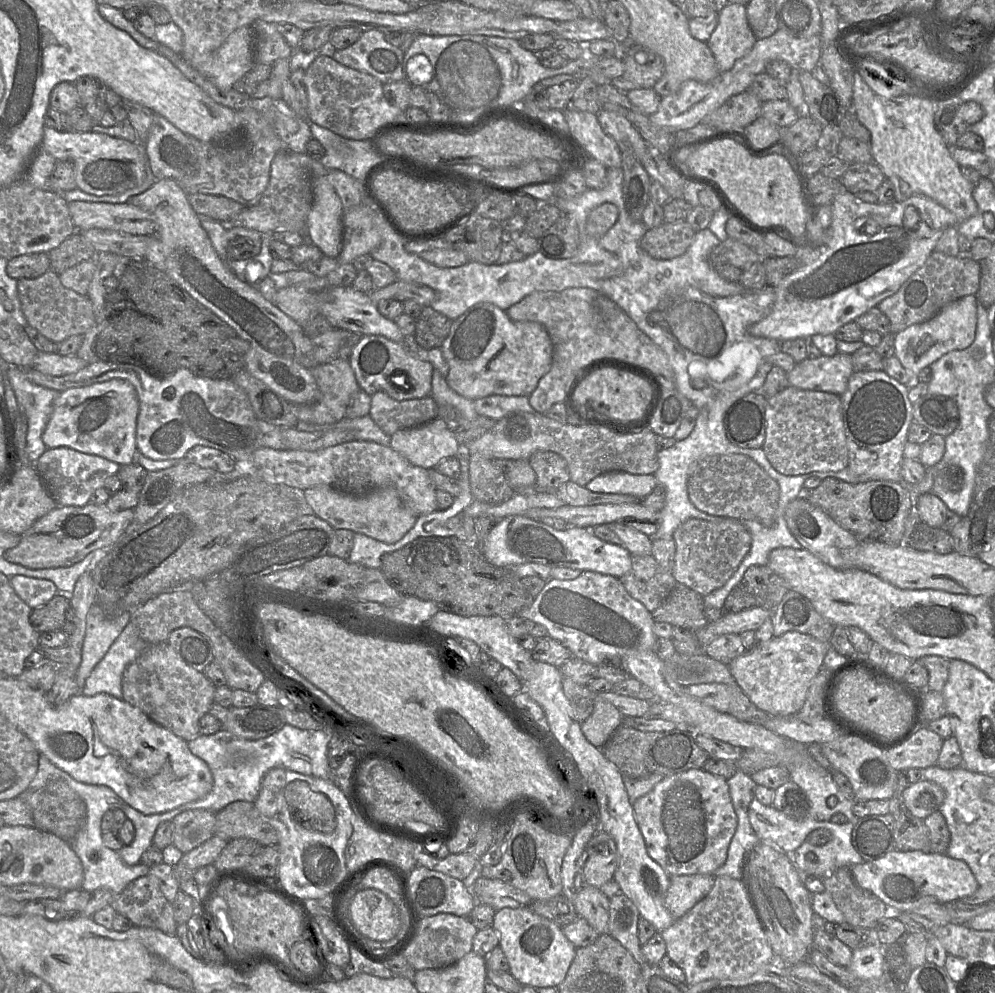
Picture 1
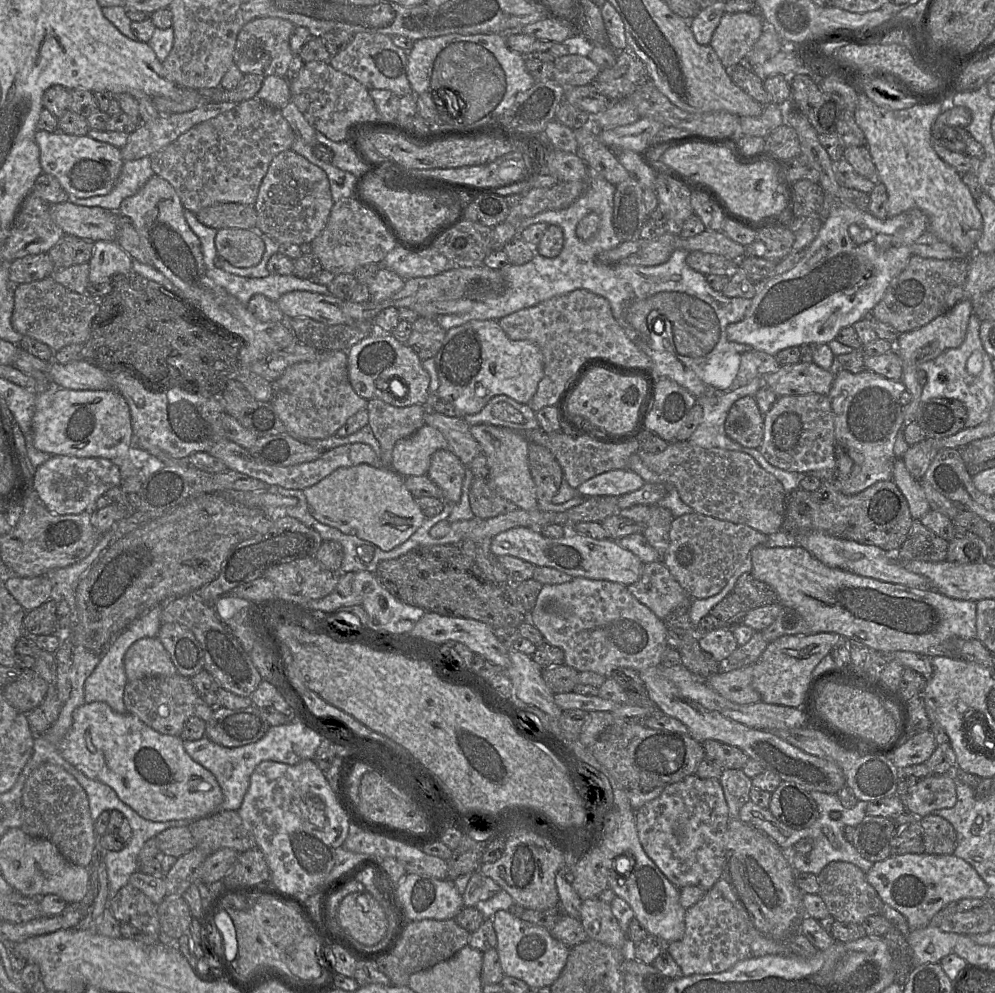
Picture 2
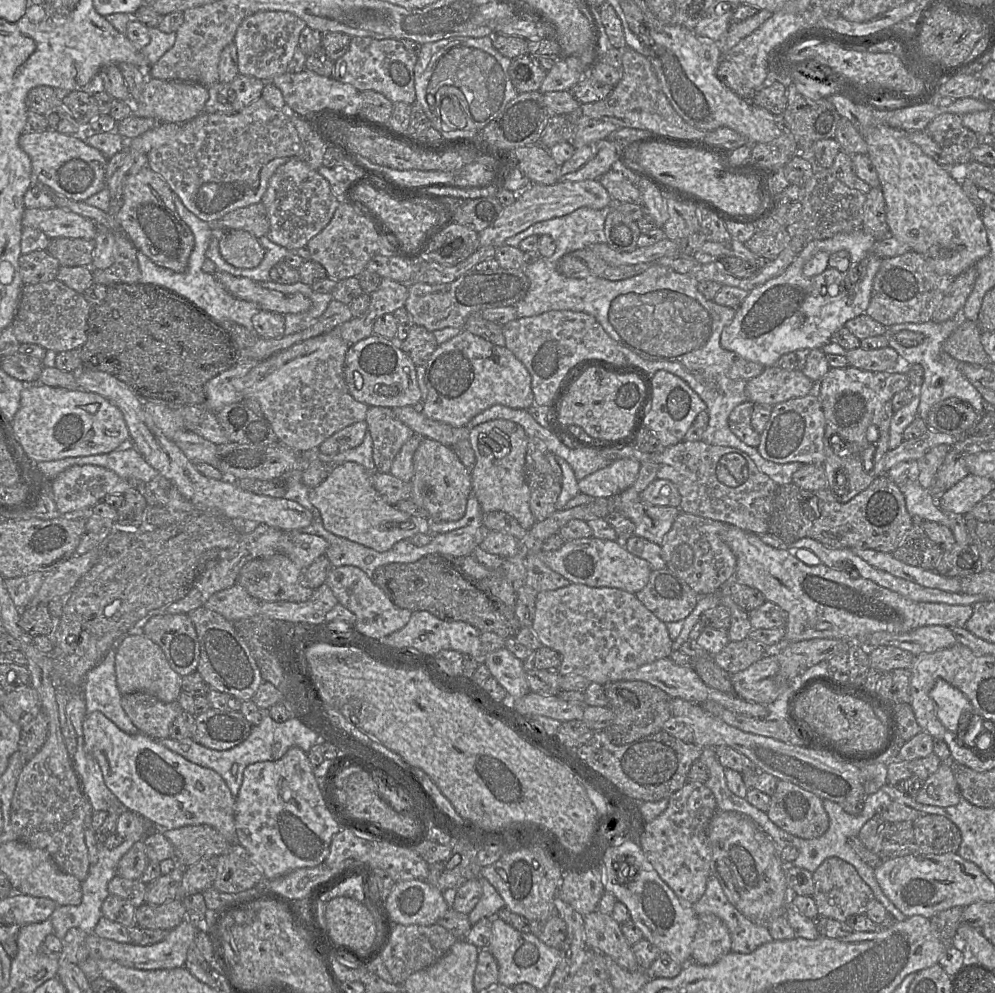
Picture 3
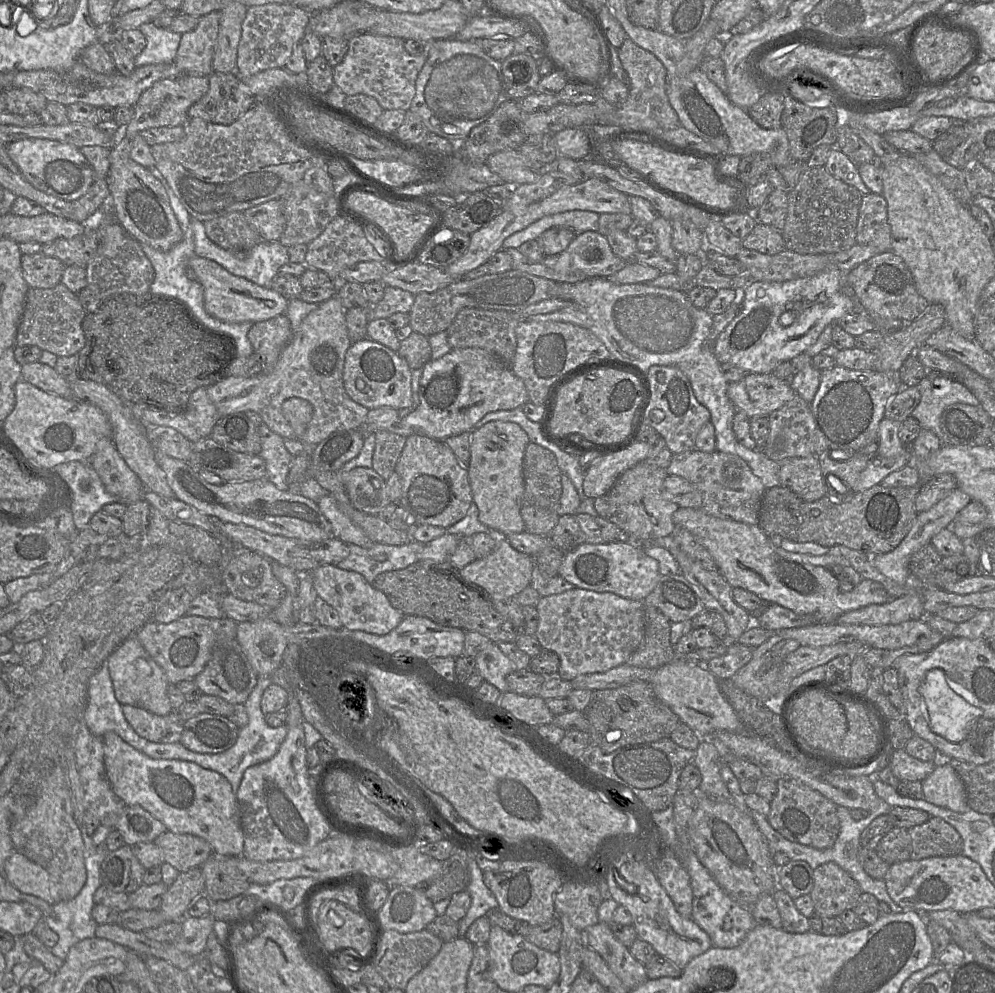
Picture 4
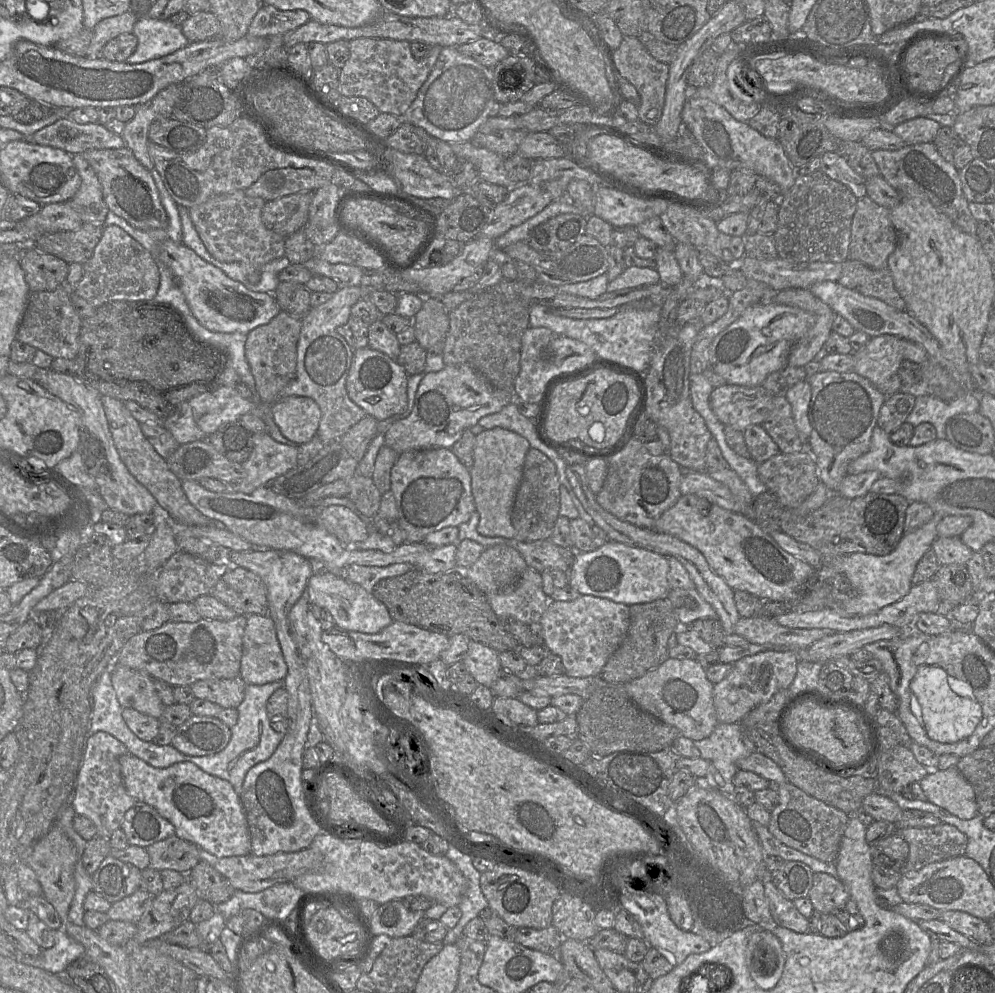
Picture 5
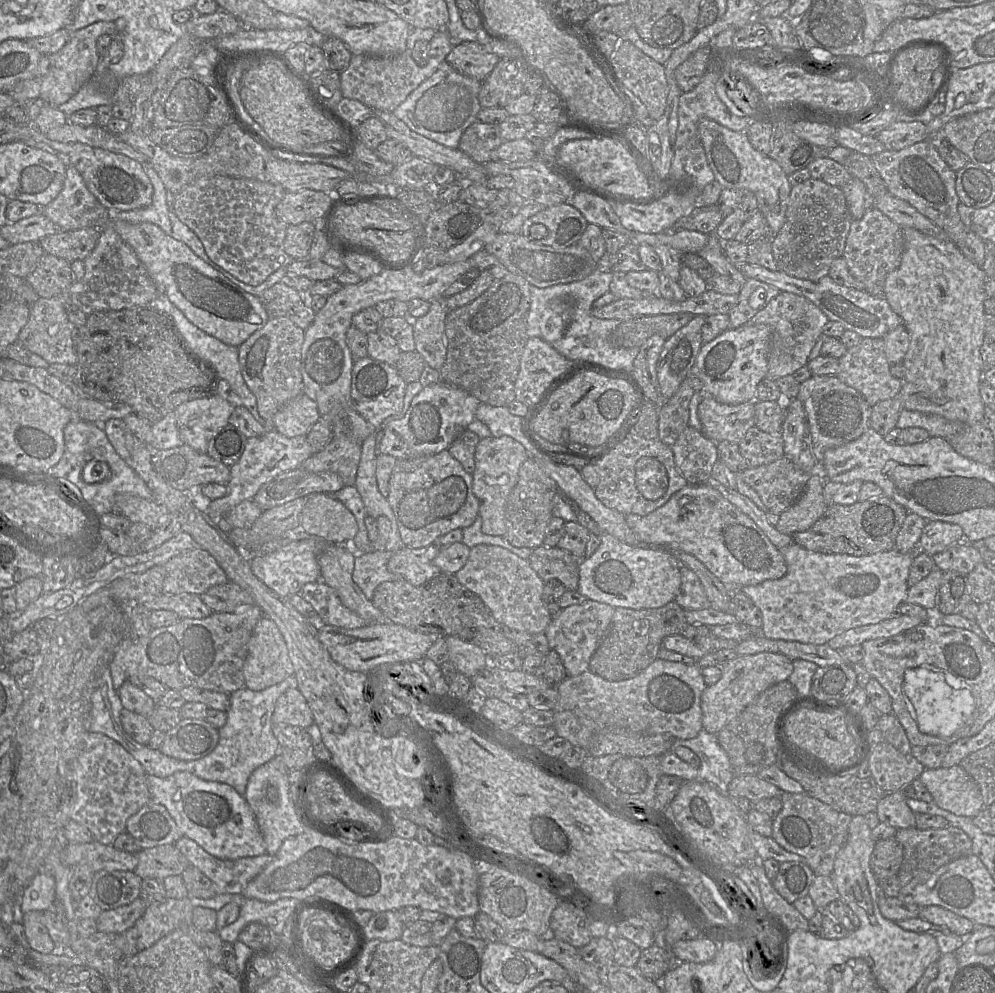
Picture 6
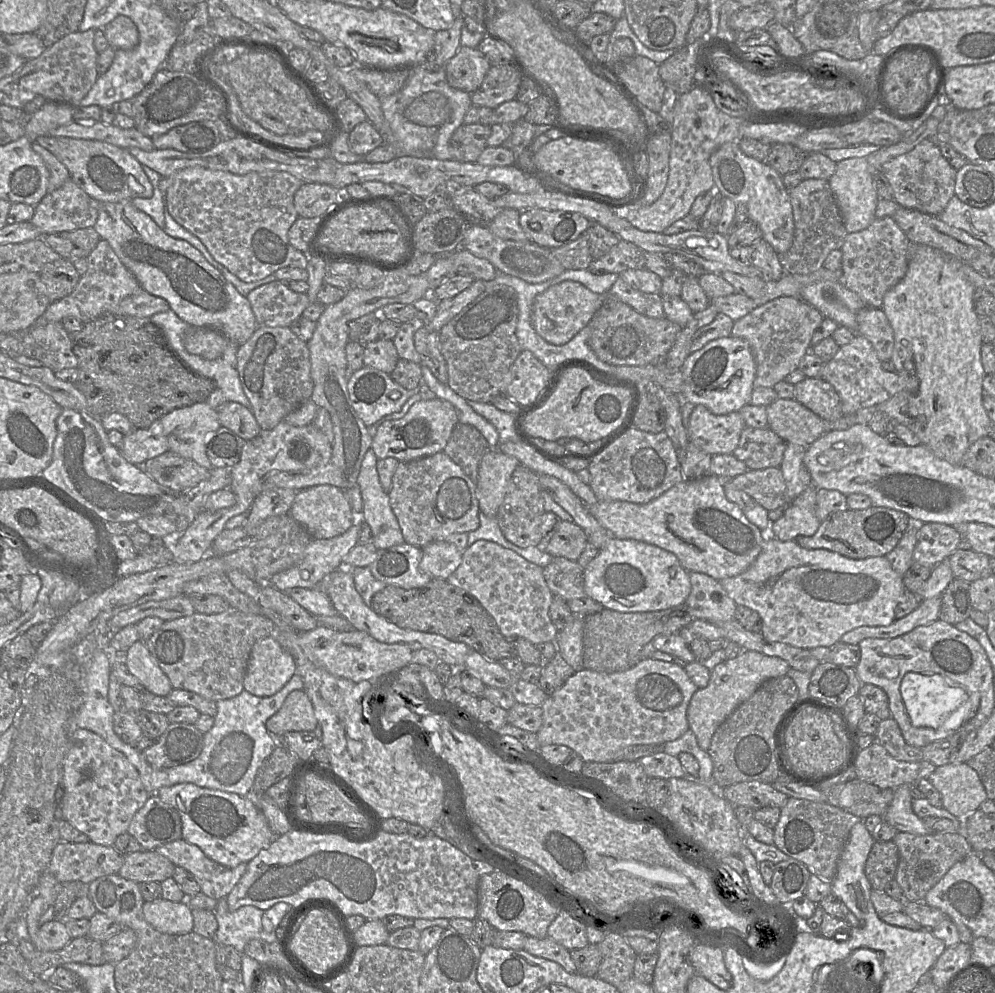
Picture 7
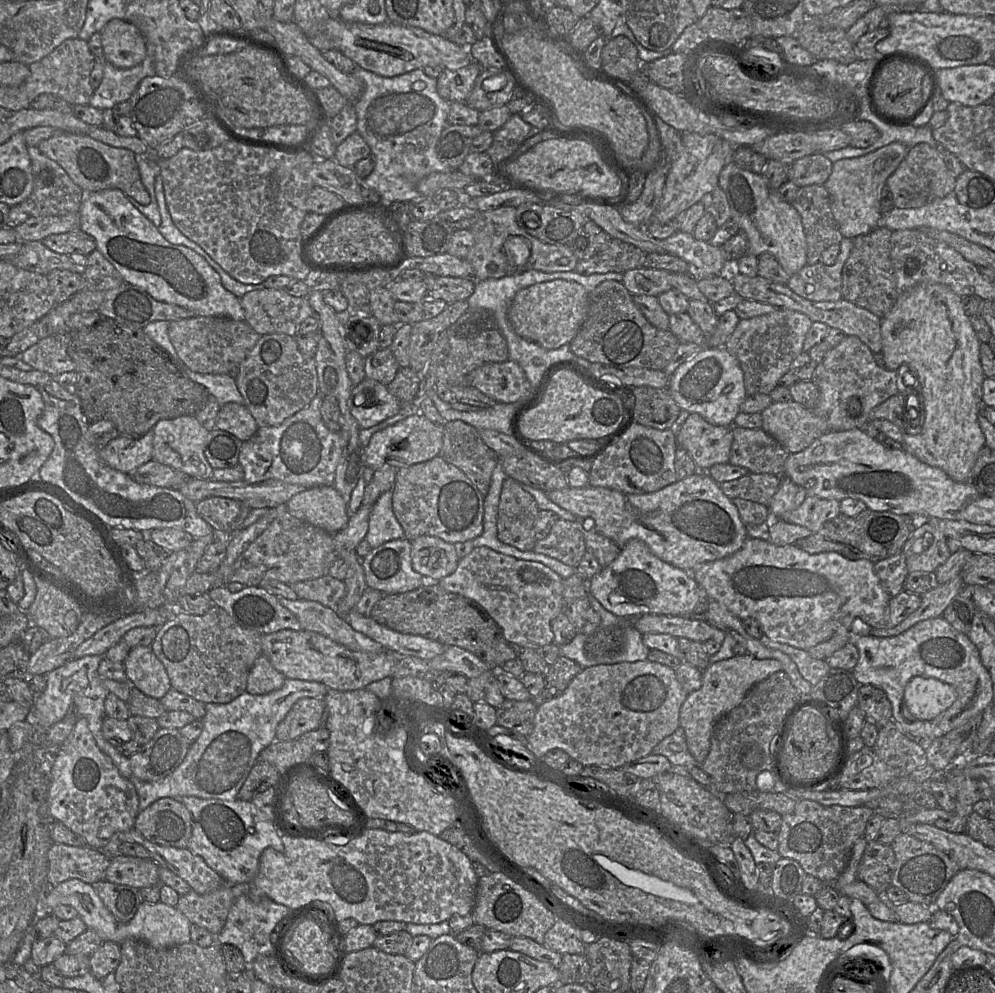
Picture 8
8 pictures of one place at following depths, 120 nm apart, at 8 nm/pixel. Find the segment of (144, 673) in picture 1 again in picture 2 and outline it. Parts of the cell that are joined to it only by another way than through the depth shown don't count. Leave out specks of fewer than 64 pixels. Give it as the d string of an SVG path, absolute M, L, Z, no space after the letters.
M179 673L172 676L154 676L128 681L123 701L128 713L137 716L155 731L171 736L179 736L186 721L195 715L196 700L200 697L190 677Z

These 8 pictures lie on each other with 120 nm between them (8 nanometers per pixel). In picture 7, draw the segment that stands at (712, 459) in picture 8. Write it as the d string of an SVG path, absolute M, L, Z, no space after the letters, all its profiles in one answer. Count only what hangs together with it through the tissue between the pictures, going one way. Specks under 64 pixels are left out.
M698 404L690 415L687 435L689 442L711 456L732 454L745 427L739 411L715 415Z

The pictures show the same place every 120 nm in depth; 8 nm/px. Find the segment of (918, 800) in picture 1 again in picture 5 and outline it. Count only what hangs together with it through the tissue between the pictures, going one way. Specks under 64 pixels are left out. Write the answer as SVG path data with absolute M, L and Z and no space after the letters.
M956 766L946 770L927 769L929 774L920 780L919 784L929 802L963 820L978 815L973 787Z

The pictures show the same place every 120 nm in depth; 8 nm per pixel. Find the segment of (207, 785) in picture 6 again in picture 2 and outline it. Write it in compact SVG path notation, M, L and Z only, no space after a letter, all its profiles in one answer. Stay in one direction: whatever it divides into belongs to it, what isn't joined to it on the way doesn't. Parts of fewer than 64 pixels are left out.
M96 701L74 710L72 726L59 750L67 762L86 777L110 786L144 819L194 821L221 811L223 793L215 776L185 751L183 741L155 731L131 713L120 714Z

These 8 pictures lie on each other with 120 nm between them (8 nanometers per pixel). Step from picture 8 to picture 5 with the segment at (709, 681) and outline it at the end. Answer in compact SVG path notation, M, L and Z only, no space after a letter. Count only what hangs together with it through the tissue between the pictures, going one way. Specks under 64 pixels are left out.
M794 649L766 650L736 661L727 676L714 684L713 704L718 723L740 723L758 705L765 703L782 689L788 689L797 673L798 656Z

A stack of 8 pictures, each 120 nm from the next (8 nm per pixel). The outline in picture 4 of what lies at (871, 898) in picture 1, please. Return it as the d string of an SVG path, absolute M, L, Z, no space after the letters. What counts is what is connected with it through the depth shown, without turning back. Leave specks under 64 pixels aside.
M835 862L814 869L813 880L809 895L815 912L822 918L838 917L845 910L852 910L863 893L857 881Z

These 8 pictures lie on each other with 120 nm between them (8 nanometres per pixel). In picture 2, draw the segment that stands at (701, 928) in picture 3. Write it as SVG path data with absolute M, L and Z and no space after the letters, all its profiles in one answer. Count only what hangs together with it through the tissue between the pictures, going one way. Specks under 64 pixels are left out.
M711 888L696 904L686 910L685 932L680 940L667 943L666 949L679 965L683 976L693 974L721 973L732 968L737 962L751 956L752 935L741 913L732 902L725 899L716 888Z

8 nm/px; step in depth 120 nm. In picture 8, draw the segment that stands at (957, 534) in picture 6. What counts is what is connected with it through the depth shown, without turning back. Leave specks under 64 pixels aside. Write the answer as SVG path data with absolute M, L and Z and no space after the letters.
M929 522L916 528L902 549L908 573L933 574L952 555L947 539Z

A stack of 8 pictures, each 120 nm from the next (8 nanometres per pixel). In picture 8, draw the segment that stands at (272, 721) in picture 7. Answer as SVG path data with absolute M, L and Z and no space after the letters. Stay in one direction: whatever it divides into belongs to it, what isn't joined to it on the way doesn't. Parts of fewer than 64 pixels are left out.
M324 698L299 699L278 724L275 739L292 741L306 732L317 730L324 710Z

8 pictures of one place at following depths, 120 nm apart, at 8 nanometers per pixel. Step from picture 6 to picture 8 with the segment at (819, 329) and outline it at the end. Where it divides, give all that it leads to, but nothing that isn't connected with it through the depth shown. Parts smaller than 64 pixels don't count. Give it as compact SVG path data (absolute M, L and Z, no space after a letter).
M776 309L770 314L740 319L735 330L726 341L724 348L737 359L744 375L744 386L747 396L754 394L770 394L778 386L778 381L785 375L796 357L803 352L806 334L813 321L803 313L788 309Z

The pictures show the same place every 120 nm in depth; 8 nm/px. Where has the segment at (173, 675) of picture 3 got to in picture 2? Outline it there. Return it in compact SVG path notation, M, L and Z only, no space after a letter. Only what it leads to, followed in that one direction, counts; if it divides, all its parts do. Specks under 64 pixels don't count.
M146 637L134 642L124 655L124 669L128 681L177 673L168 652L157 637Z

